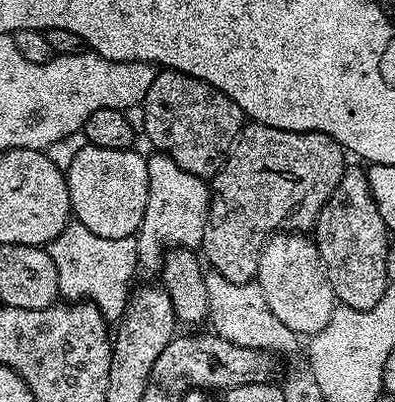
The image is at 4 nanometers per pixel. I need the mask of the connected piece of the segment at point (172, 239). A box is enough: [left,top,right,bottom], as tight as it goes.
[136,154,212,273]

